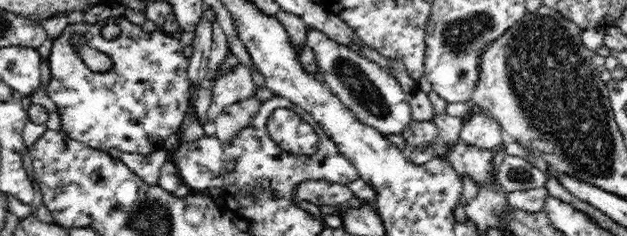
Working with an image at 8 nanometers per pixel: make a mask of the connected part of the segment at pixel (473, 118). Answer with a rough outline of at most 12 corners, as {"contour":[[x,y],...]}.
{"contour":[[472,110],[459,138],[495,150],[505,141],[499,122]]}

